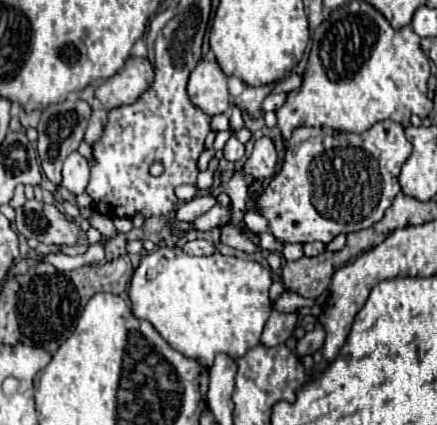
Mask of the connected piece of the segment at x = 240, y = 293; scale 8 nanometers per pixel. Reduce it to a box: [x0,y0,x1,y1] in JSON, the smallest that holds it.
[128,246,272,368]

